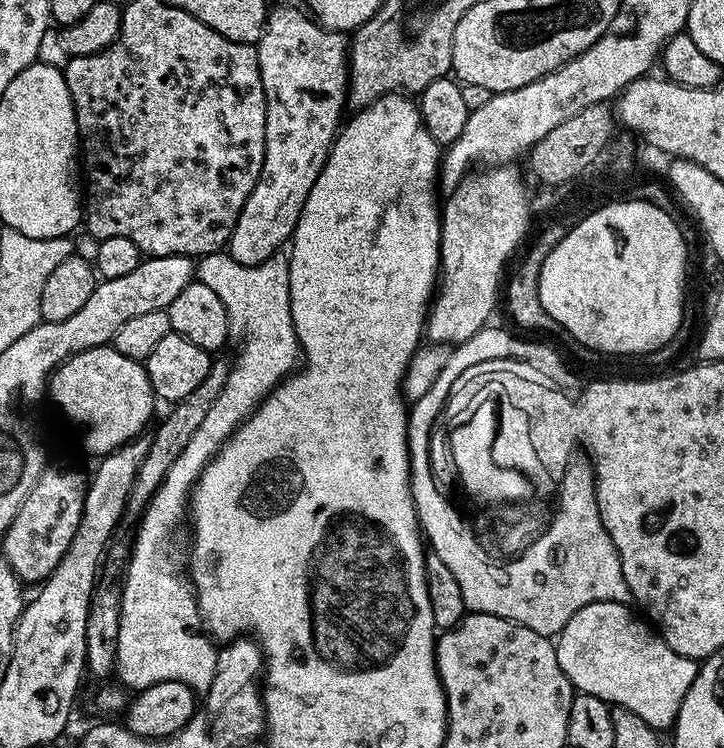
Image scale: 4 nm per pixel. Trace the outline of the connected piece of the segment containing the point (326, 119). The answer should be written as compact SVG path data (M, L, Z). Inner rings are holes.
M273 7L269 11L264 32L255 45L258 62L260 63L260 73L262 74L262 86L266 94L266 146L264 147L264 161L262 162L262 170L260 171L258 182L254 186L254 190L250 190L250 198L246 198L246 206L242 206L242 214L238 218L238 222L232 231L232 236L226 245L227 255L233 256L240 264L260 264L264 260L268 260L272 256L277 255L283 249L280 247L283 244L285 247L291 241L292 231L296 229L296 223L302 214L302 206L306 206L306 198L310 194L310 190L314 186L318 174L323 170L325 162L328 161L332 144L336 141L336 137L342 127L340 115L343 114L344 108L346 109L346 101L348 98L348 50L350 40L343 32L332 32L328 28L323 28L307 11L304 12L299 12L296 8Z

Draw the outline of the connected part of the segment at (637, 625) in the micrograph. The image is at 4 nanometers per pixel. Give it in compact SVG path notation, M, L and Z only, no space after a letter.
M618 602L582 606L555 641L558 666L562 666L577 693L600 696L610 706L634 710L642 722L657 730L671 729L694 682L698 664L674 651L632 610Z

